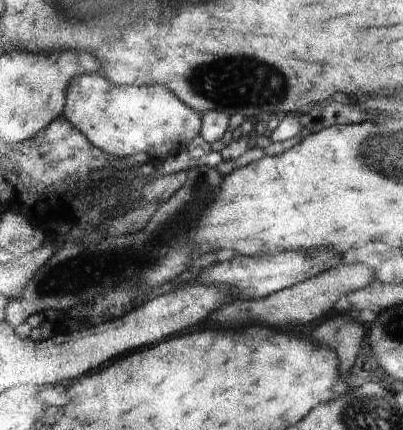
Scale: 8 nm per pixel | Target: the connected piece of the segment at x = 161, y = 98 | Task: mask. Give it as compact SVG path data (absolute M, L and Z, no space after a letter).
M84 76L75 80L74 88L68 94L65 116L74 123L74 126L80 127L96 146L111 155L118 154L120 157L137 160L142 158L142 152L154 150L174 155L176 152L186 150L198 136L202 135L202 116L167 86L158 84L138 87L116 84L102 76Z

